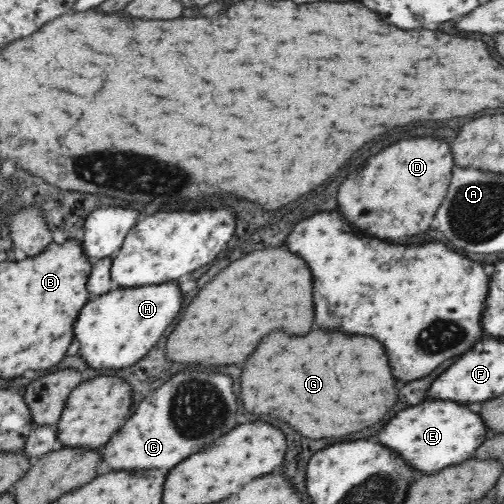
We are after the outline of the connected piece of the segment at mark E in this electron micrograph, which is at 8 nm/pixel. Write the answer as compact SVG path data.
M432 400L398 412L398 416L392 418L382 432L378 432L378 440L398 452L414 470L434 474L446 466L475 458L474 452L486 435L487 426L484 426L480 414L472 412L468 406L452 400Z

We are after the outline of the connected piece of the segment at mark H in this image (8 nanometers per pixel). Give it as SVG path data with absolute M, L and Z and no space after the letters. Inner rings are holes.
M178 282L148 284L134 288L114 287L82 308L74 334L80 340L80 354L90 368L126 368L144 358L162 338L182 310Z

